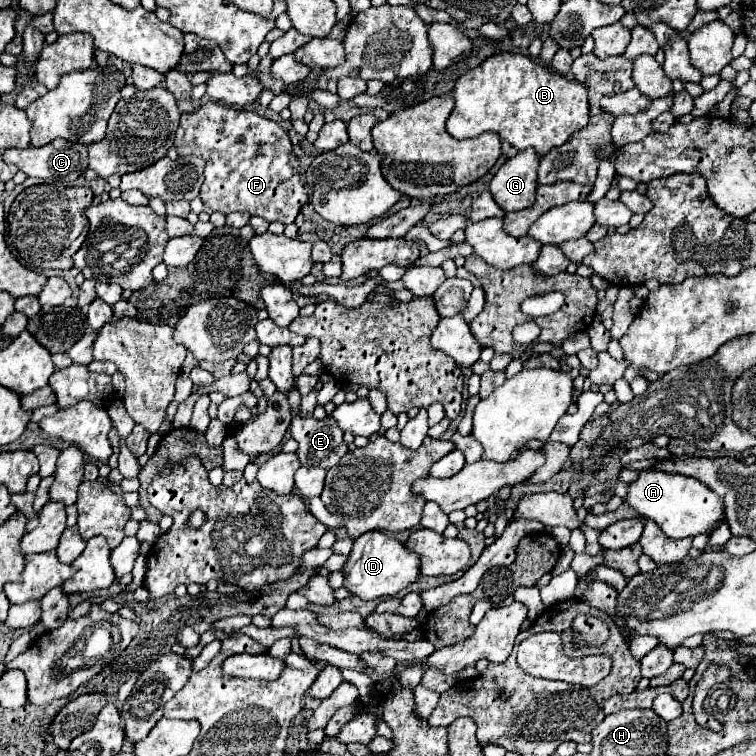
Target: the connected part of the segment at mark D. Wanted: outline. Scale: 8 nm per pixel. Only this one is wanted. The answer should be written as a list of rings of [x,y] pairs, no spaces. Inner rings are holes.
[[[366,532],[354,540],[352,552],[342,568],[344,588],[362,600],[376,600],[380,596],[394,596],[418,578],[418,556],[402,542],[384,532]]]

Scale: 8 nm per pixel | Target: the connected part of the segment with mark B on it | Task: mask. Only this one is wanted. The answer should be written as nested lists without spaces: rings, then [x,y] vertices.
[[[498,52],[486,58],[478,68],[468,70],[464,76],[460,76],[454,82],[452,96],[456,100],[456,106],[448,118],[448,134],[462,140],[476,138],[482,132],[496,132],[502,140],[510,142],[518,150],[536,148],[538,156],[544,156],[554,146],[562,146],[572,136],[572,132],[584,128],[590,118],[588,90],[582,84],[578,84],[576,80],[566,80],[566,76],[548,70],[528,56],[510,52]]]

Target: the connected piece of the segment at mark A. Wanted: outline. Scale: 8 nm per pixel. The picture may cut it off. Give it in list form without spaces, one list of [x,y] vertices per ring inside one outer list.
[[[642,470],[638,478],[628,486],[624,502],[636,510],[642,520],[654,520],[662,532],[674,540],[704,534],[710,528],[716,528],[720,516],[724,514],[722,500],[700,480],[658,470]]]

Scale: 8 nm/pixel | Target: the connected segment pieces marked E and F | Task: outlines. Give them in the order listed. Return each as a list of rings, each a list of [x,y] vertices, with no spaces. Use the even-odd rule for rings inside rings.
[[[296,386],[287,394],[287,398],[292,410],[290,432],[292,438],[300,444],[296,450],[300,464],[320,466],[324,470],[336,466],[340,458],[348,452],[348,446],[342,440],[342,430],[330,418],[304,418],[298,410],[300,393]]]
[[[208,102],[204,104],[198,112],[184,112],[180,126],[176,130],[174,146],[180,154],[198,154],[204,162],[204,184],[200,190],[202,202],[220,214],[230,214],[230,212],[248,212],[250,216],[260,216],[268,222],[282,222],[282,224],[292,224],[308,200],[308,190],[300,182],[300,164],[292,152],[292,144],[288,134],[282,130],[280,124],[262,118],[254,112],[238,112],[230,106],[218,104],[218,102]]]

